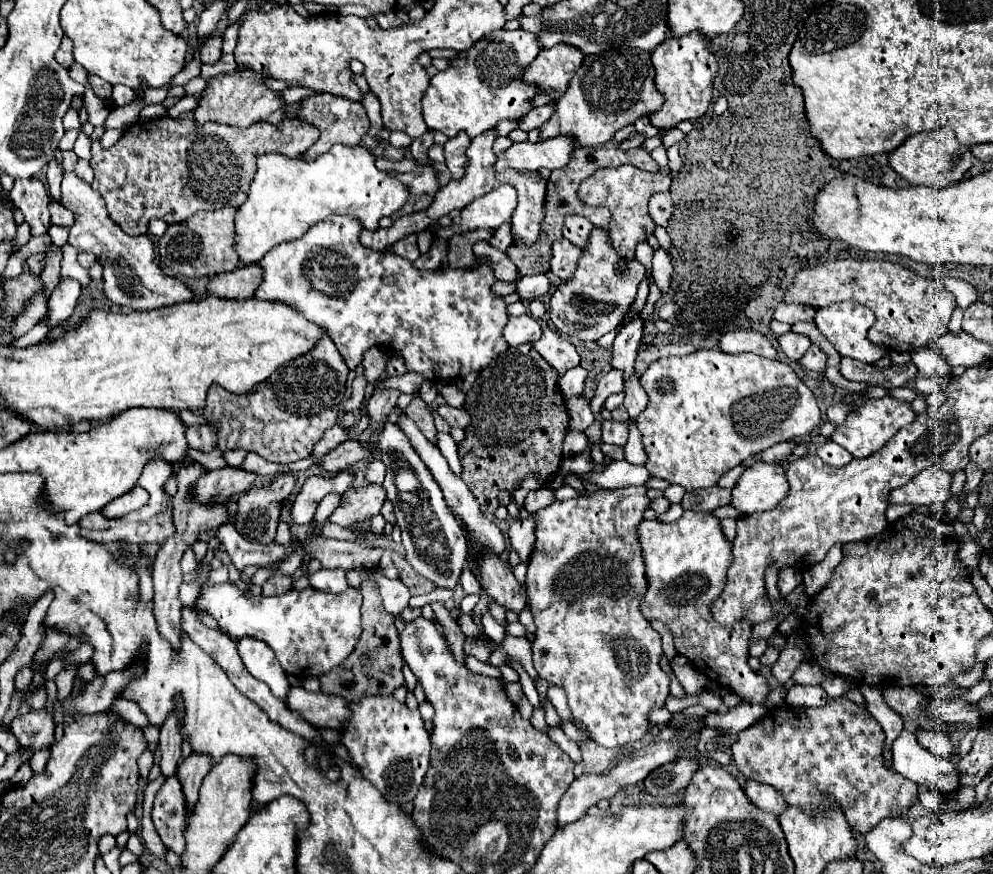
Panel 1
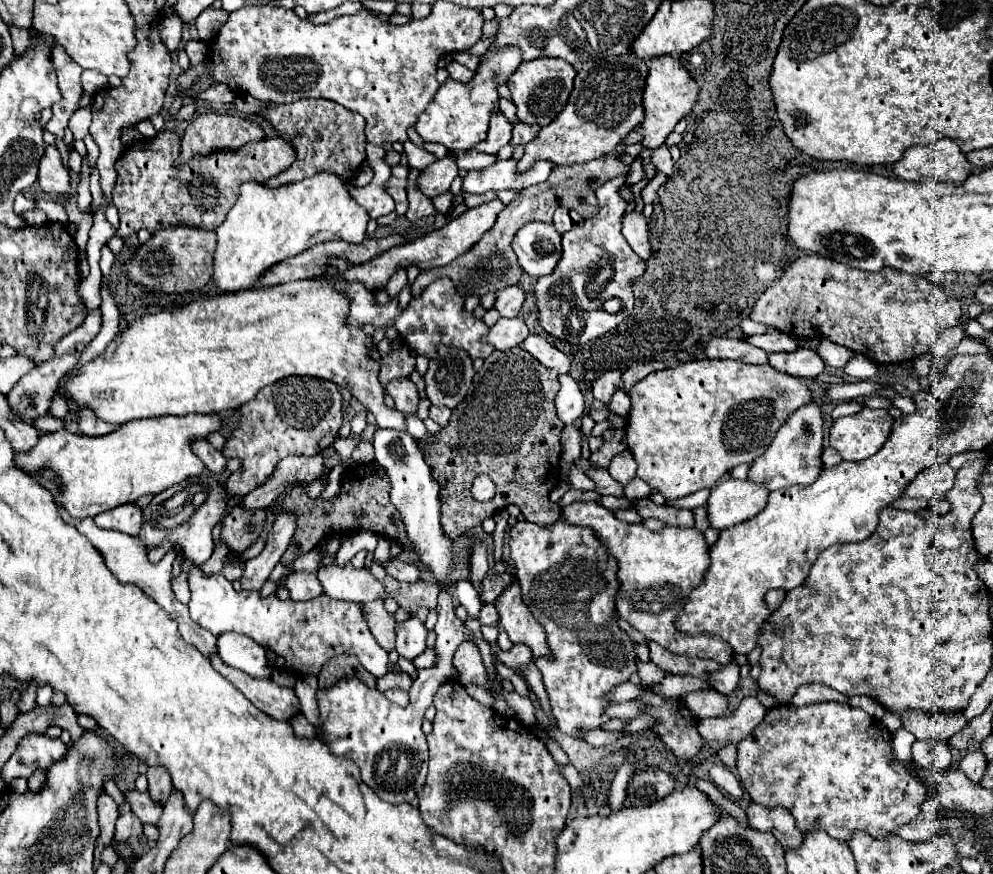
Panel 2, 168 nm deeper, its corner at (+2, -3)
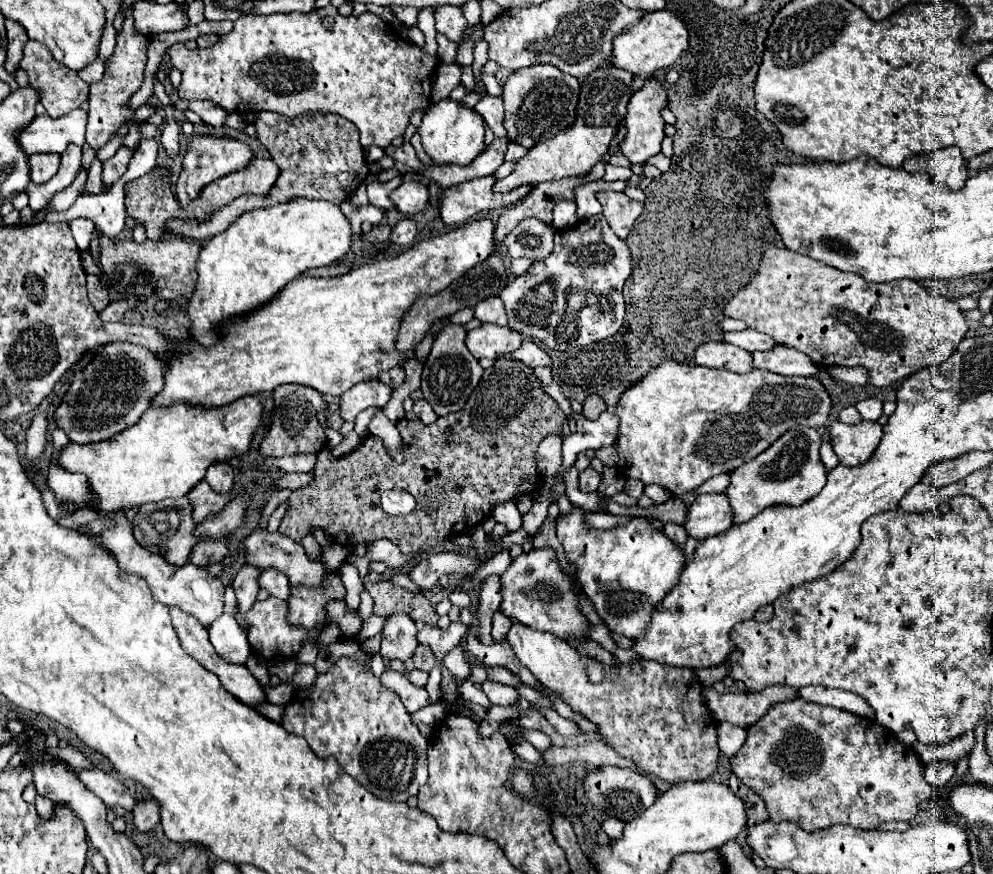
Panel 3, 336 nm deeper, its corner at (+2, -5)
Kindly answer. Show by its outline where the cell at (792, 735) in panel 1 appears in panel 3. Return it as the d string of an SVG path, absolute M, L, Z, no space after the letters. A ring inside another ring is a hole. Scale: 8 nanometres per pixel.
M796 698L788 704L776 704L776 708L770 708L766 712L766 716L762 720L758 720L752 728L746 730L746 742L744 746L736 752L736 756L732 756L730 764L732 764L732 772L738 776L738 780L742 784L746 784L748 788L752 788L756 794L760 794L768 806L770 818L774 822L794 822L796 826L800 826L806 832L814 832L814 830L822 830L822 828L830 828L836 824L848 824L852 828L862 828L862 830L874 830L878 824L882 822L890 822L890 820L912 820L918 812L918 804L922 800L931 799L934 794L934 787L930 786L924 780L924 768L922 768L922 760L916 754L916 750L912 746L904 746L898 736L894 732L888 732L888 728L880 726L876 720L864 720L860 716L854 716L850 712L838 710L834 706L822 706L822 704L814 704L808 702L804 698Z

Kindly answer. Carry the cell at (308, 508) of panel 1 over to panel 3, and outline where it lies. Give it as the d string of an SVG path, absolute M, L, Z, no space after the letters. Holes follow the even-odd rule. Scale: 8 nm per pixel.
M242 566L242 570L236 574L234 582L232 582L232 588L236 592L236 604L238 604L238 612L244 616L252 604L256 602L256 596L258 596L258 590L256 588L256 572L262 572L258 568L248 568L248 566Z

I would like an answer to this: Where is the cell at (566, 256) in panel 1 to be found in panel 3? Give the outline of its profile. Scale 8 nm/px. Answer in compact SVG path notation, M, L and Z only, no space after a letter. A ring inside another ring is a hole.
M526 218L506 234L504 246L512 258L540 260L552 254L554 230L542 220Z

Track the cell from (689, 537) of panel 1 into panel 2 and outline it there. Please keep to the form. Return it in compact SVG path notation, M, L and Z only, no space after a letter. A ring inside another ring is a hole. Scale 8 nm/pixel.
M574 502L562 508L562 516L578 526L588 526L596 530L610 554L620 564L620 594L616 594L616 612L620 618L628 620L634 628L642 630L650 640L664 646L666 650L688 656L706 658L718 662L726 668L732 660L732 646L714 634L688 634L676 628L676 618L684 612L686 594L702 586L704 576L710 566L710 546L698 528L678 528L664 526L660 532L652 532L640 524L628 524L618 520L610 510L598 502Z

